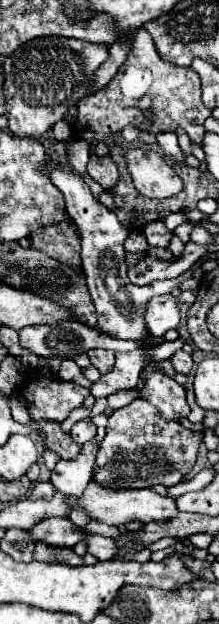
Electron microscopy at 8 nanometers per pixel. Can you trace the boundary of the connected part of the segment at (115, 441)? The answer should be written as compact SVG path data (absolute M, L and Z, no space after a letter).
M135 399L127 407L113 411L109 417L107 435L99 443L95 455L93 481L105 489L141 489L155 485L173 487L191 473L201 441L201 431L189 431L179 423L163 421L155 407L143 399Z

